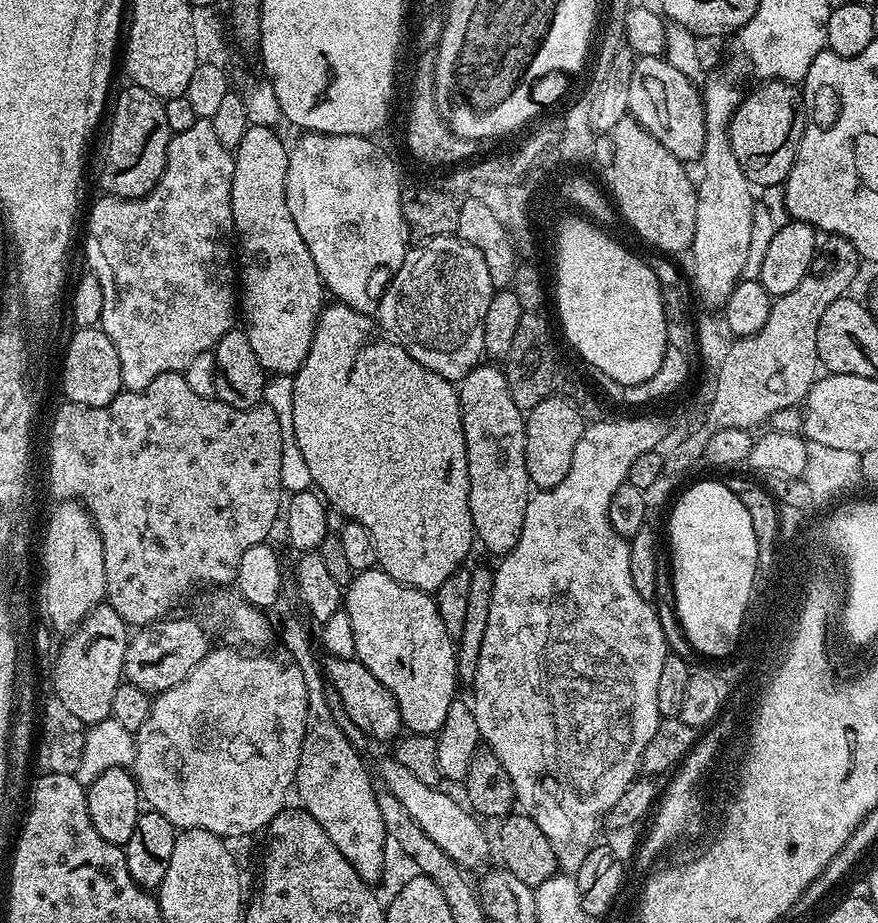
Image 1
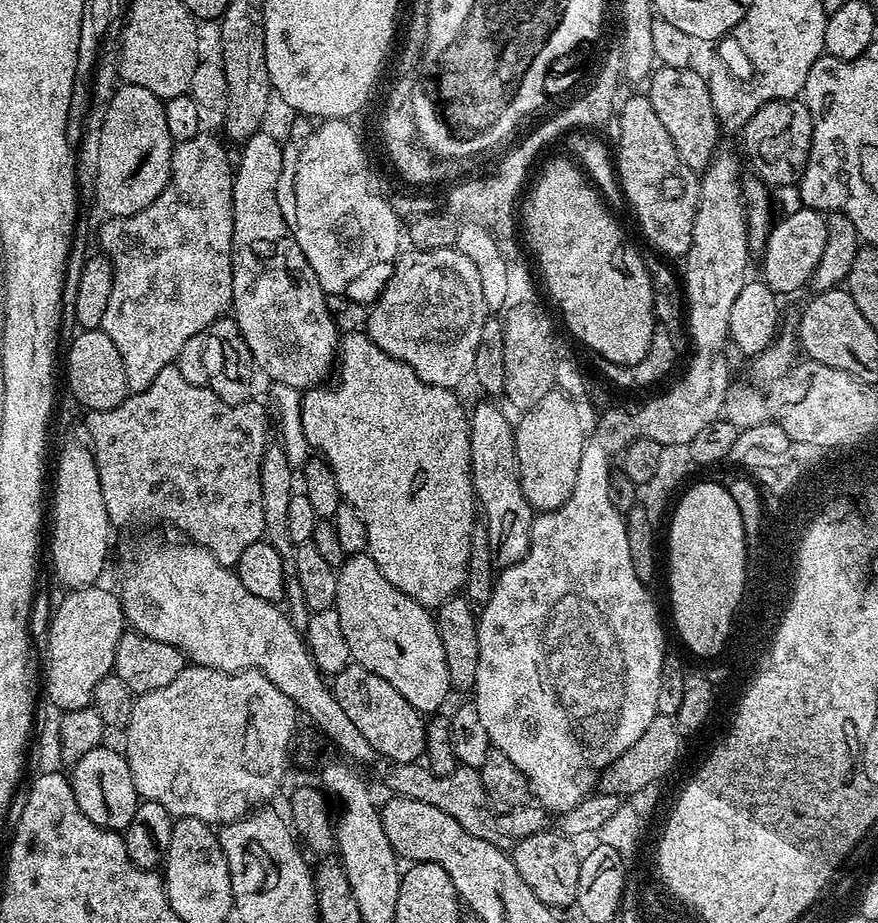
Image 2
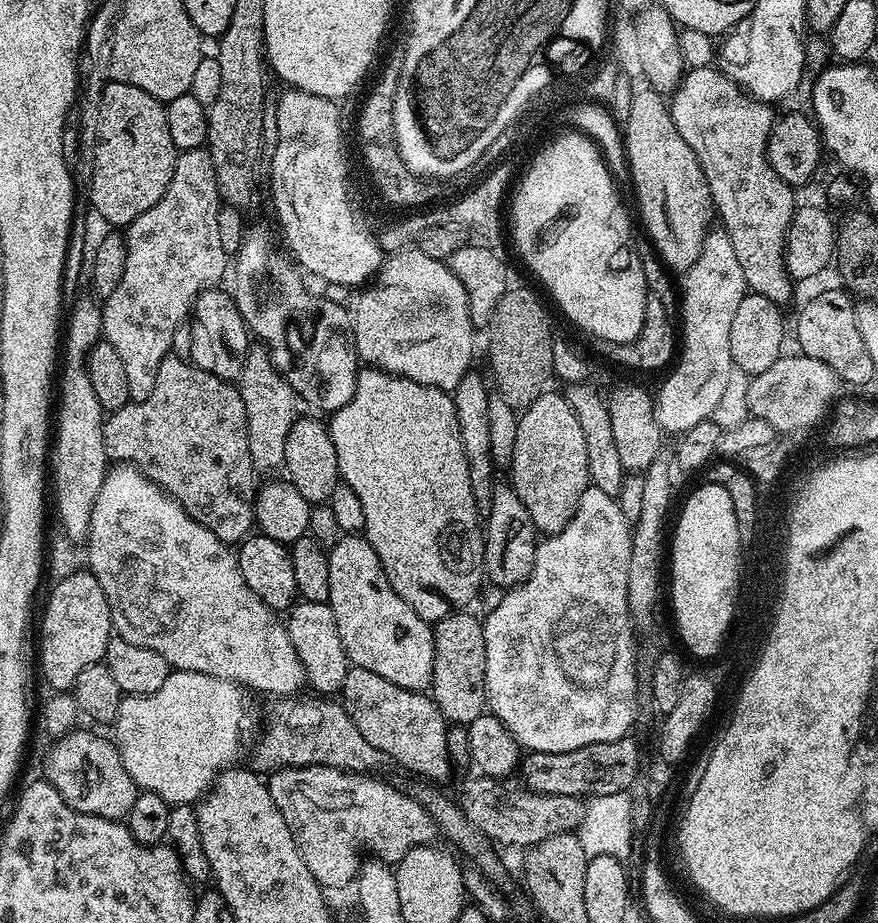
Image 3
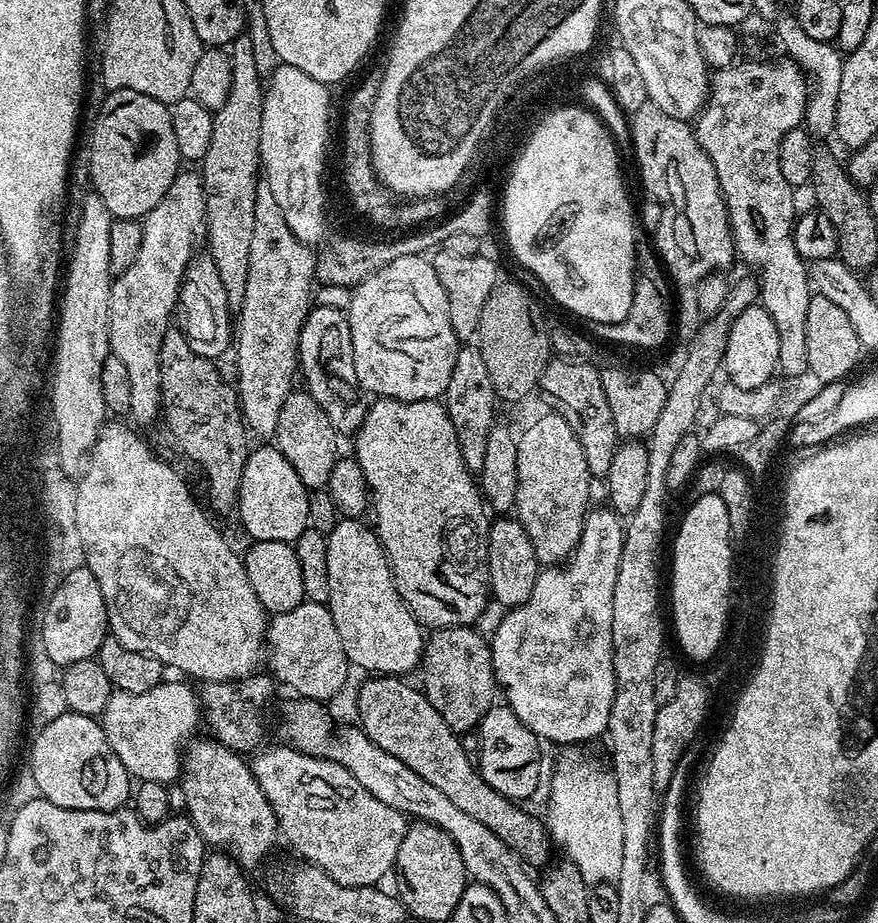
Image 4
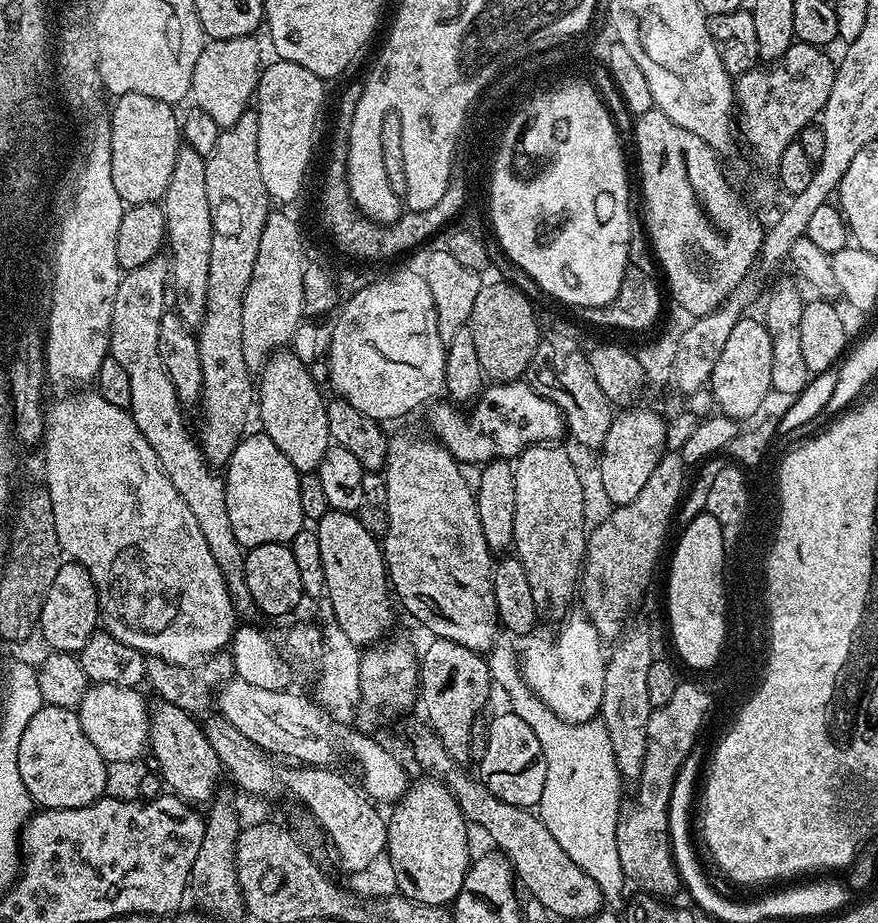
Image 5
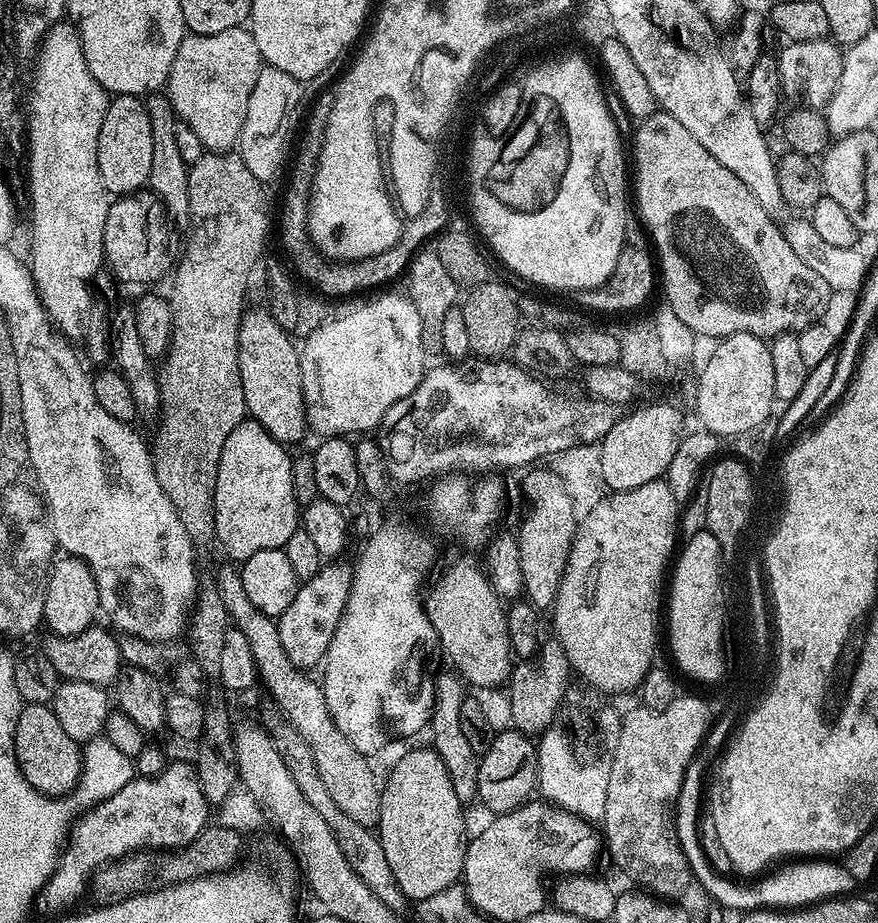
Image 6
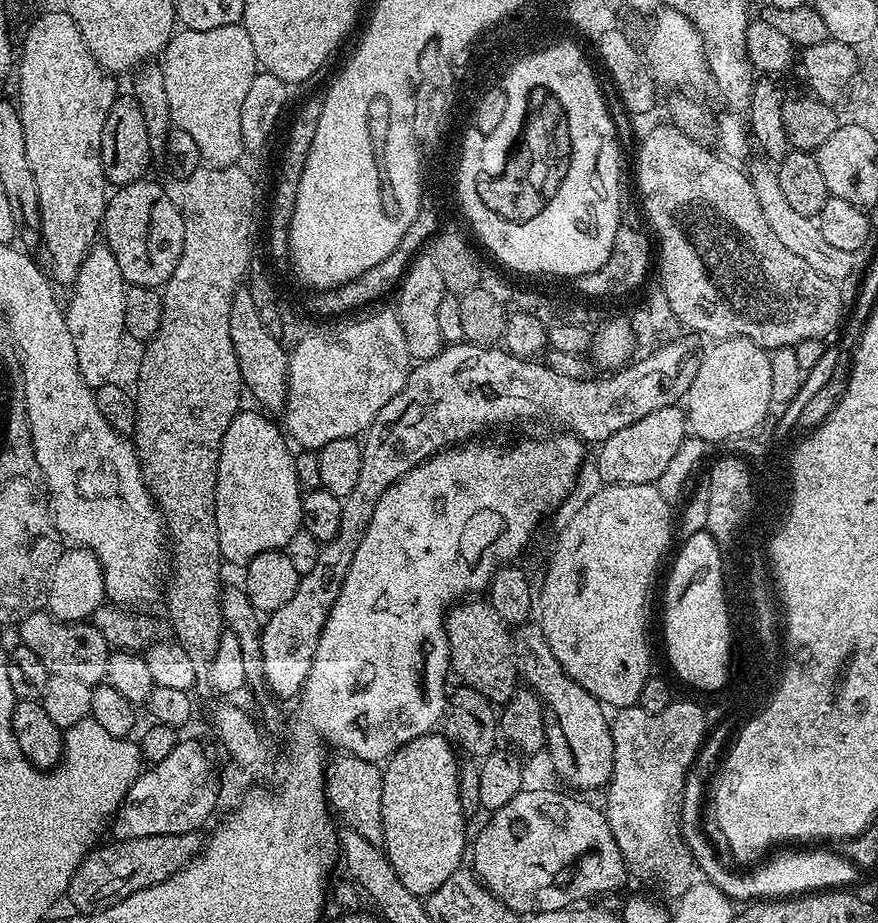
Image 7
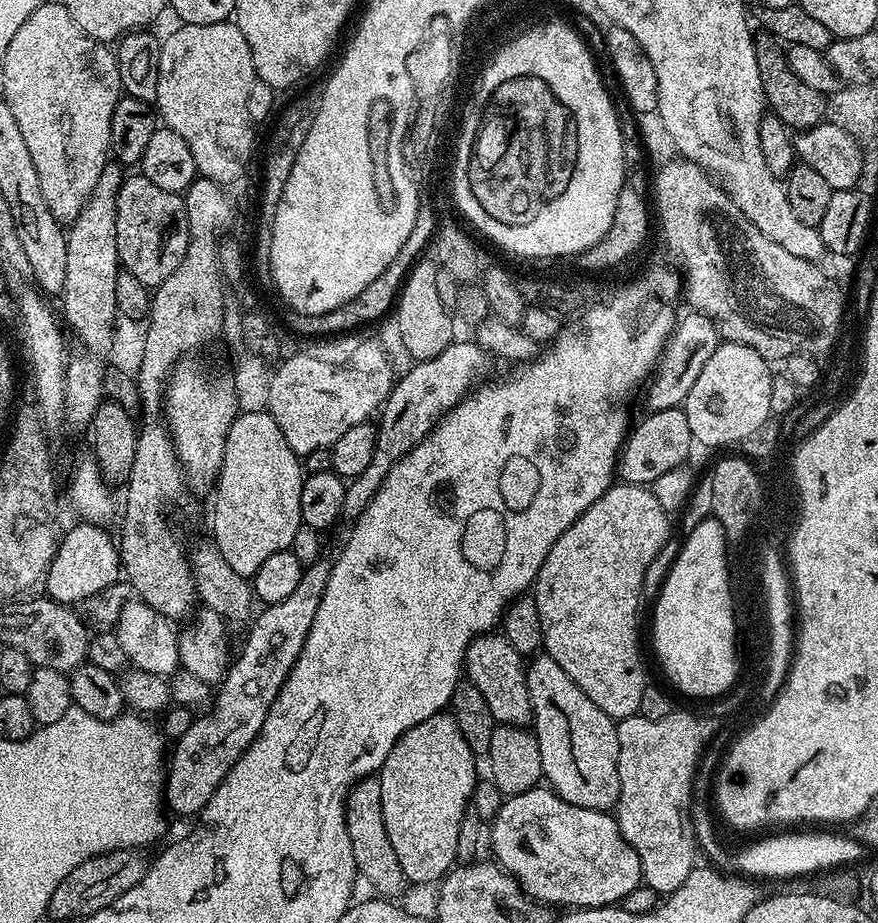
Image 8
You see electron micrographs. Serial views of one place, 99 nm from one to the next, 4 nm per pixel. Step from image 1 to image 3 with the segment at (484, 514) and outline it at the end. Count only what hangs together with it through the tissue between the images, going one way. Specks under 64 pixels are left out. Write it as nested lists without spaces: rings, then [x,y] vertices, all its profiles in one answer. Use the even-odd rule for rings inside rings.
[[[497,483],[494,487],[494,498],[490,510],[486,514],[486,527],[484,528],[484,571],[489,581],[500,587],[500,590],[516,588],[534,570],[534,558],[538,533],[526,506],[522,506],[522,498],[518,498],[516,491],[507,483]]]

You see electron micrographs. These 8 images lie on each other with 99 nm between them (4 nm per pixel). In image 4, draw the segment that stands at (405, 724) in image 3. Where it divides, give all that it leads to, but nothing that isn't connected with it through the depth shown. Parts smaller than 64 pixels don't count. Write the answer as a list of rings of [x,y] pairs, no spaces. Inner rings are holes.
[[[372,674],[367,679],[358,692],[358,724],[363,732],[382,746],[386,754],[394,754],[398,762],[406,762],[406,766],[410,766],[414,774],[426,778],[430,786],[442,790],[458,810],[470,814],[470,818],[478,818],[482,826],[490,826],[521,860],[529,865],[547,865],[550,837],[545,821],[531,816],[517,801],[498,794],[498,790],[481,778],[477,765],[465,754],[460,736],[442,722],[442,714],[430,706],[423,691],[403,684],[405,681],[398,676]]]

